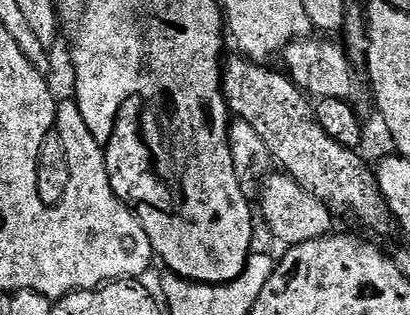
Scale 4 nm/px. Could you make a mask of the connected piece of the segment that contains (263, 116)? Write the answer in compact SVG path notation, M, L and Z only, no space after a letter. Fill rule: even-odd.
M235 54L229 60L221 68L223 96L227 99L228 109L257 130L265 146L269 146L272 161L278 167L280 164L283 167L280 169L293 177L305 194L317 198L317 202L326 204L332 210L340 208L356 216L365 227L375 232L392 227L392 217L373 179L372 169L367 169L366 162L358 156L360 153L356 149L333 142L333 138L321 130L315 117L315 104L307 93L301 91L290 76L267 68L271 66L249 60L242 54Z

